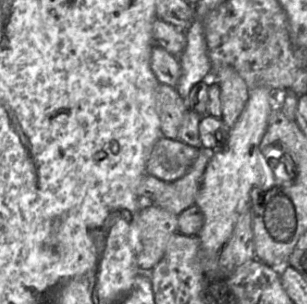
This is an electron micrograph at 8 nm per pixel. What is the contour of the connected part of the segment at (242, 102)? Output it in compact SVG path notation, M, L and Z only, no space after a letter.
M232 67L221 69L214 79L219 83L221 89L221 119L230 130L249 99L249 89L242 77Z

